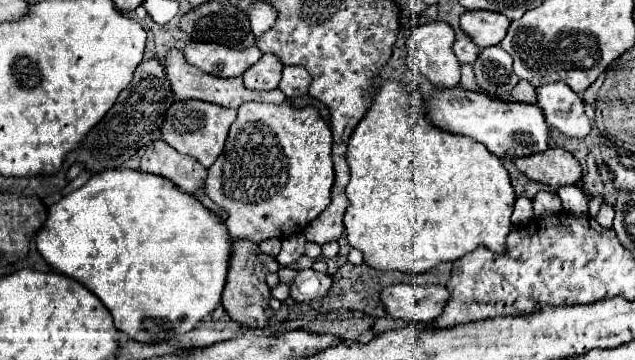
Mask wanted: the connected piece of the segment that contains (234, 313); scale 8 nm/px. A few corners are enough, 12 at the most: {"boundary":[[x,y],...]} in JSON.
{"boundary":[[233,238],[221,304],[233,322],[265,328],[273,256]]}

